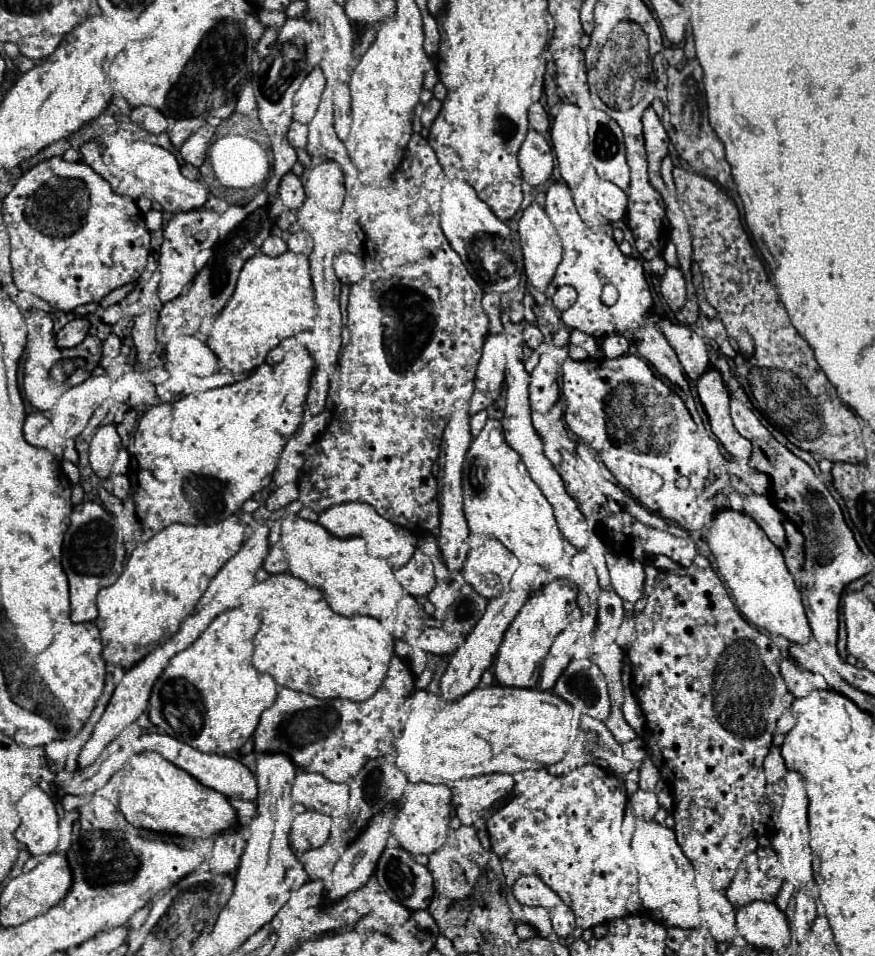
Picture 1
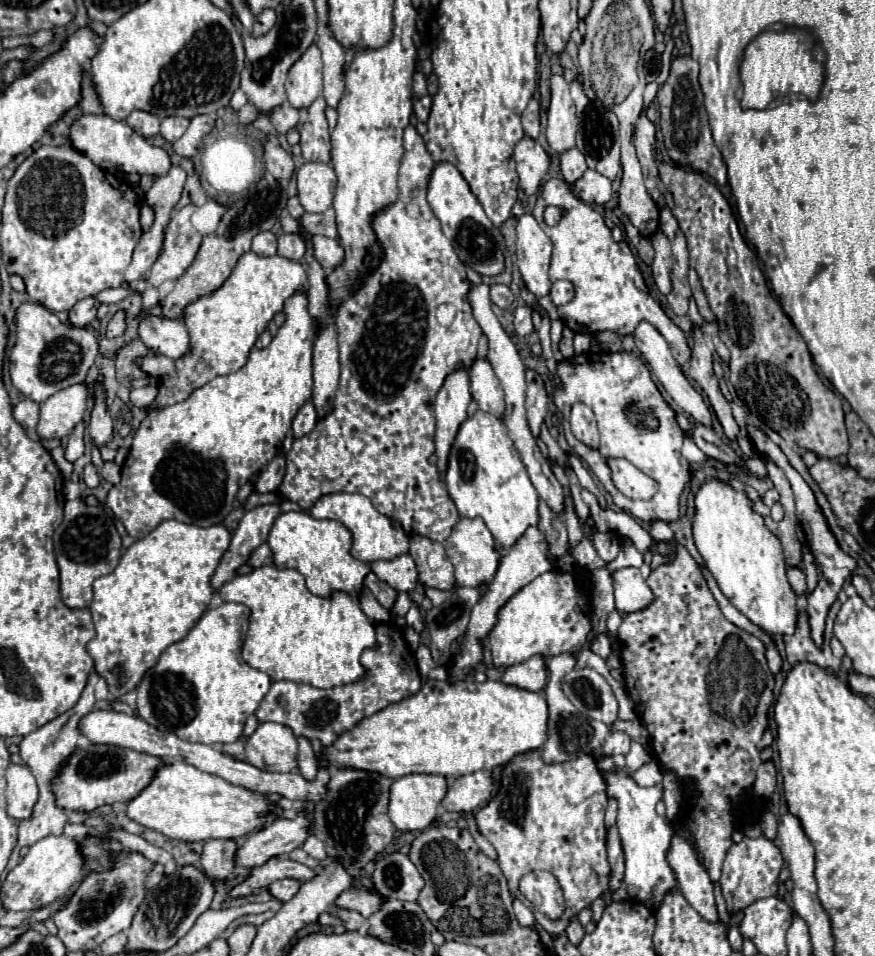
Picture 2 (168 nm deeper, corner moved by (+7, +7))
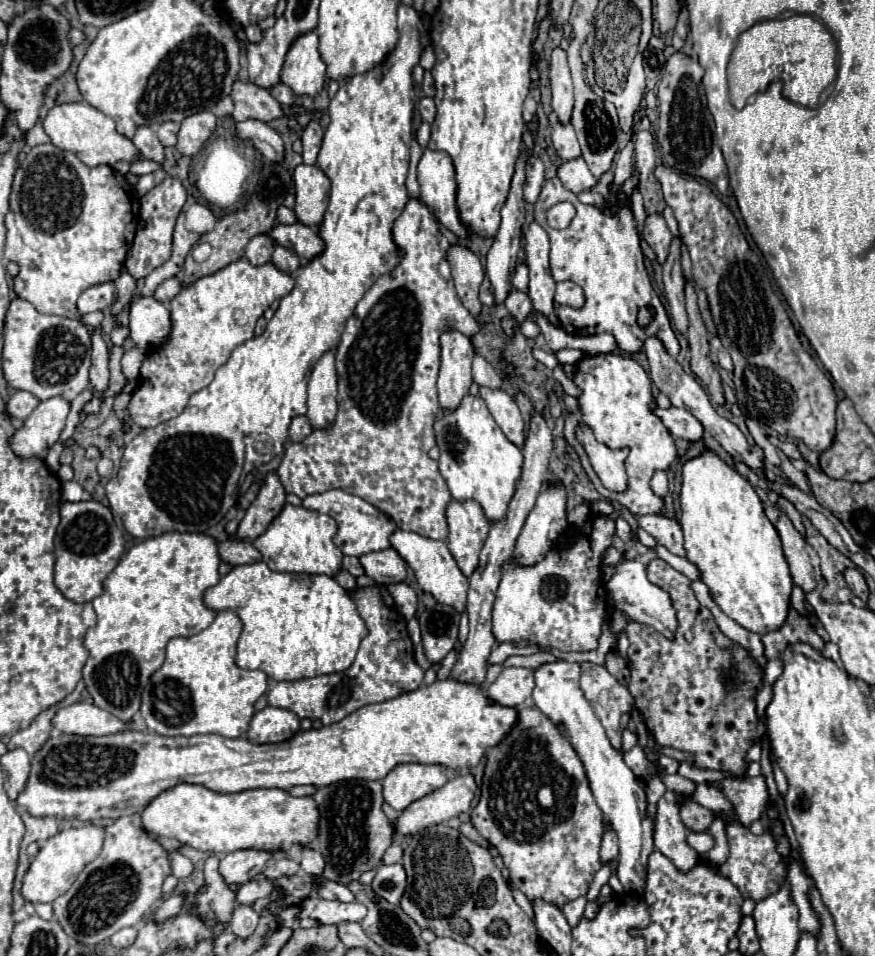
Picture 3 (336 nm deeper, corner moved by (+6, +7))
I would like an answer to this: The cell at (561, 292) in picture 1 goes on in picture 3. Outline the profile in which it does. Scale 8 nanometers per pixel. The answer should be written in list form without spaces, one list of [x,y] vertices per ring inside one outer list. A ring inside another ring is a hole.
[[[561,281],[561,283],[557,283],[555,303],[579,309],[585,303],[585,295],[583,295],[583,291],[581,291],[581,287],[577,283],[573,283],[573,281]]]

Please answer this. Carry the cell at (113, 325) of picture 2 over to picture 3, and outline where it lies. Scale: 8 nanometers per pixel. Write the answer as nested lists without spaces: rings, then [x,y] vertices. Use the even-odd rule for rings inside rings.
[[[123,271],[119,275],[119,279],[115,281],[115,285],[117,285],[117,301],[113,303],[113,313],[117,315],[131,301],[131,297],[133,297],[133,293],[137,289],[137,281],[127,271]]]

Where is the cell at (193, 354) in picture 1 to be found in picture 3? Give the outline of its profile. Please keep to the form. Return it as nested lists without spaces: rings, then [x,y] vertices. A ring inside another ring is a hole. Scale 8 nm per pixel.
[[[137,297],[129,307],[129,329],[131,339],[141,349],[159,345],[171,327],[169,309],[155,297]]]

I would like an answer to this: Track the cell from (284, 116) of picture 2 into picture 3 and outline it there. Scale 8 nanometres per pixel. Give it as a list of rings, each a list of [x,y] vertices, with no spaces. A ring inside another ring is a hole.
[[[235,79],[233,91],[229,95],[235,103],[233,119],[235,121],[245,121],[245,119],[259,119],[259,121],[273,121],[283,117],[279,101],[271,97],[271,93],[263,87],[257,87],[255,83],[245,83]]]

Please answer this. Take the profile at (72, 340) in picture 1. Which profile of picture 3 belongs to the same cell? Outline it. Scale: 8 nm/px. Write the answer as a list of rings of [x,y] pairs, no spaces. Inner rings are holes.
[[[101,283],[101,285],[93,285],[89,289],[85,289],[77,301],[79,313],[91,313],[91,311],[103,311],[107,309],[115,299],[115,283]]]

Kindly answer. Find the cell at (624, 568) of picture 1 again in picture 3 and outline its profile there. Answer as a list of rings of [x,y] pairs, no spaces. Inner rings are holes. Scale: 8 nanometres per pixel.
[[[623,559],[613,577],[607,581],[607,597],[609,597],[609,603],[619,609],[619,611],[625,611],[633,621],[637,623],[643,623],[643,625],[649,625],[653,629],[657,629],[659,633],[663,633],[667,639],[673,639],[675,635],[675,629],[677,629],[677,615],[675,615],[675,609],[673,609],[673,603],[671,603],[671,597],[667,591],[663,591],[661,587],[653,585],[649,579],[647,579],[647,571],[645,571],[645,565],[641,565],[639,561],[627,561]]]

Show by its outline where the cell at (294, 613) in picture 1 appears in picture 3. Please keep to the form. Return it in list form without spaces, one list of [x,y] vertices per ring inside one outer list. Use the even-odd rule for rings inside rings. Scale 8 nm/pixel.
[[[263,561],[251,563],[251,565],[237,565],[237,567],[233,567],[227,575],[223,575],[223,577],[219,579],[217,585],[213,585],[213,587],[207,589],[207,593],[203,595],[203,603],[205,603],[211,611],[215,611],[215,613],[221,613],[221,611],[225,611],[225,609],[235,611],[237,617],[241,619],[243,631],[241,631],[241,641],[237,643],[237,657],[235,657],[237,667],[241,667],[241,669],[259,669],[259,671],[267,673],[267,677],[271,677],[271,679],[275,679],[275,681],[297,681],[297,679],[305,679],[305,677],[317,677],[317,675],[327,675],[327,673],[345,671],[345,669],[349,669],[349,665],[353,663],[361,639],[367,635],[365,623],[363,623],[361,615],[357,613],[357,605],[353,603],[353,599],[347,595],[347,591],[345,591],[333,577],[329,577],[329,575],[307,575],[307,573],[275,573],[275,571],[271,571]]]

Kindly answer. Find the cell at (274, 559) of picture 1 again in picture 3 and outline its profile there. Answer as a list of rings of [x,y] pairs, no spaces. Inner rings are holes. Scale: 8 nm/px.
[[[227,539],[227,541],[221,541],[221,543],[217,545],[217,551],[219,551],[221,561],[229,563],[231,567],[261,561],[261,553],[259,553],[249,541]]]

